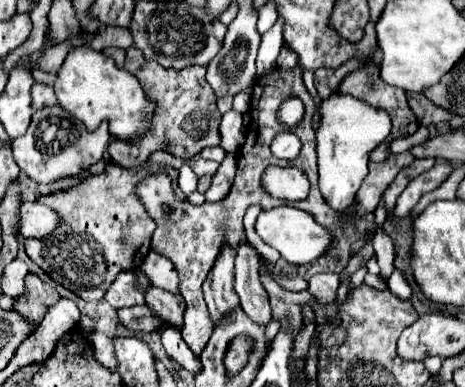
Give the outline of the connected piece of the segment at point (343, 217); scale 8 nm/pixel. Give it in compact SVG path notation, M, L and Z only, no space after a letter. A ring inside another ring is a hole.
M295 66L291 70L283 70L283 68L275 68L273 72L259 76L257 84L253 88L253 96L251 96L251 126L249 126L249 134L247 140L239 152L239 170L235 176L235 182L231 186L231 192L225 200L217 202L217 204L201 204L200 206L191 205L187 200L179 201L176 199L171 186L171 178L167 174L157 174L157 176L149 176L145 178L139 186L137 186L137 194L141 198L141 202L145 204L149 215L157 222L157 228L153 232L153 252L169 258L177 272L179 272L179 288L181 288L181 296L187 304L185 308L185 322L183 322L183 340L187 342L187 346L199 356L201 350L205 348L207 340L209 340L213 326L211 320L207 316L207 306L201 294L201 284L207 278L209 270L213 268L217 256L221 254L221 248L225 244L229 244L233 248L233 252L237 252L237 240L241 240L241 236L245 236L245 228L243 228L243 216L247 212L247 208L251 204L259 204L261 210L271 210L275 206L287 204L287 202L267 202L267 194L261 190L259 186L259 176L263 172L265 166L269 164L277 164L277 166L297 166L299 170L303 170L309 180L311 180L311 192L309 196L303 200L303 210L311 212L317 220L323 220L325 226L343 226L349 218L347 212L337 212L333 208L329 208L329 204L325 204L325 198L319 192L319 184L317 184L317 154L315 154L315 132L311 128L311 120L315 114L315 102L313 96L309 94L307 86L303 84L303 68ZM287 96L299 96L305 104L305 118L299 126L295 126L295 134L299 136L303 148L301 154L295 160L279 160L277 156L273 156L273 152L269 150L271 138L283 130L283 124L277 122L277 108L279 104L287 98ZM163 204L169 206L169 212L163 210Z

